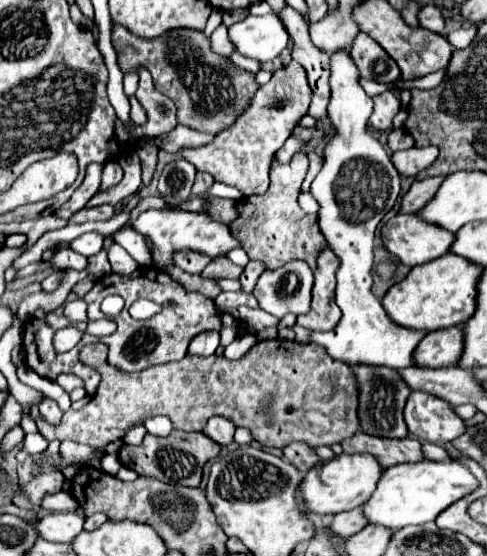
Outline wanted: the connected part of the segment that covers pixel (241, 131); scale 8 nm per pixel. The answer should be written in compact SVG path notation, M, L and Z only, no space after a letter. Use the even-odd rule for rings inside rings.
M290 61L272 73L272 79L258 87L246 111L238 115L238 119L224 131L216 133L214 141L204 147L180 149L176 155L190 161L198 171L206 171L214 177L214 181L232 185L248 195L262 195L268 189L268 171L274 159L274 153L284 145L284 141L298 127L300 119L308 113L312 99L312 89L306 79L306 69Z

